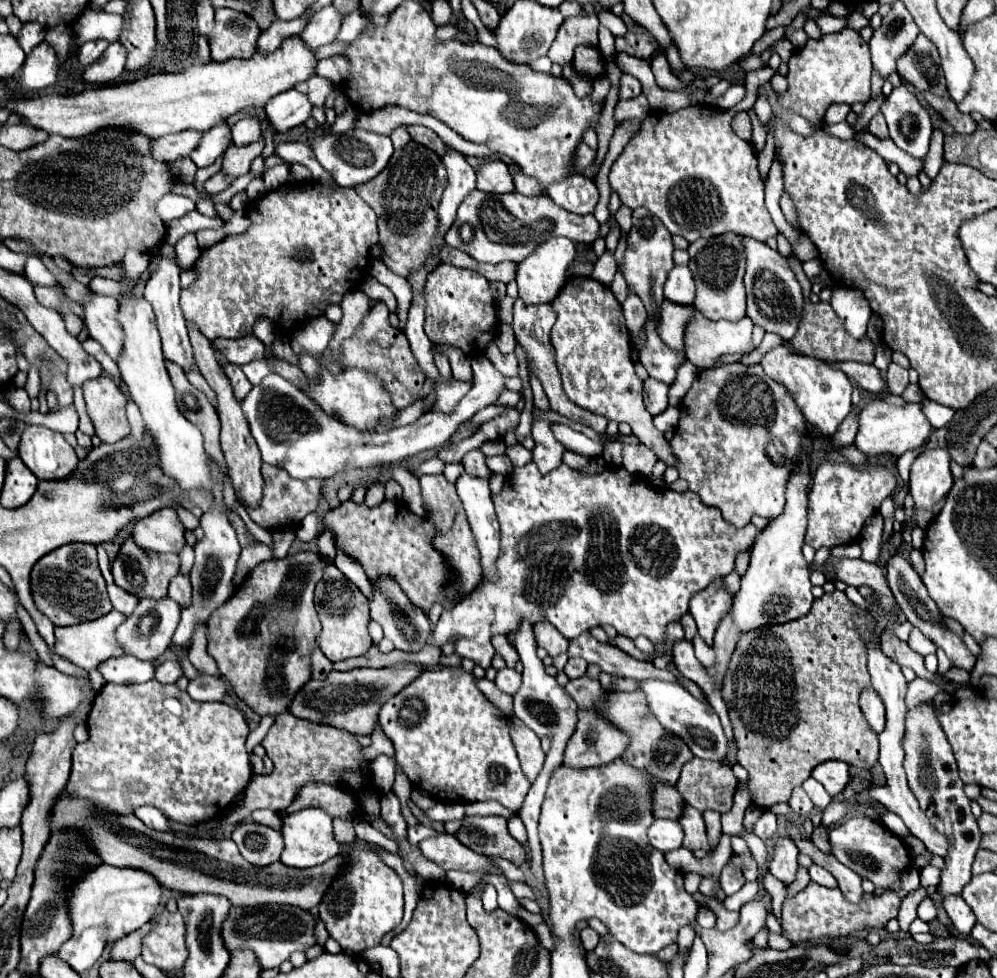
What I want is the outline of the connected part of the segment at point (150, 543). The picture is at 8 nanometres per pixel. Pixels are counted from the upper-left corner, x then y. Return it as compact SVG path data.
M167 507L151 513L133 527L133 541L141 549L155 553L179 553L185 547L185 527L177 517L177 511Z

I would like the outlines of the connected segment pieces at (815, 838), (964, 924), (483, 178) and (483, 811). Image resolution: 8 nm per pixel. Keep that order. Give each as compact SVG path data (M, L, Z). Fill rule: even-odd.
M819 827L813 829L813 835L811 835L811 841L825 853L829 853L829 839L827 839L827 831L821 831Z
M953 895L953 897L945 897L943 899L943 907L947 911L947 915L953 921L955 931L961 937L969 937L973 925L975 925L975 915L971 913L971 907L963 901L961 895Z
M493 161L477 171L477 189L485 193L511 193L515 191L509 169L503 161Z
M497 801L468 802L465 804L465 814L467 816L501 815L505 819L515 817L515 813L511 813L507 807L501 807Z

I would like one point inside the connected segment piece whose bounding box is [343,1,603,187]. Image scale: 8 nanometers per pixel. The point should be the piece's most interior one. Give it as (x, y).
(537, 120)

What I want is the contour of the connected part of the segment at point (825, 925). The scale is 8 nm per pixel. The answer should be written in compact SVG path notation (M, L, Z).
M913 865L903 873L897 889L863 893L863 899L859 903L839 899L841 893L837 889L829 889L811 881L803 891L795 895L795 899L783 901L781 935L787 941L791 941L791 945L799 943L819 945L823 939L845 939L865 929L883 929L891 919L897 917L901 901L915 889L919 889L919 871Z

